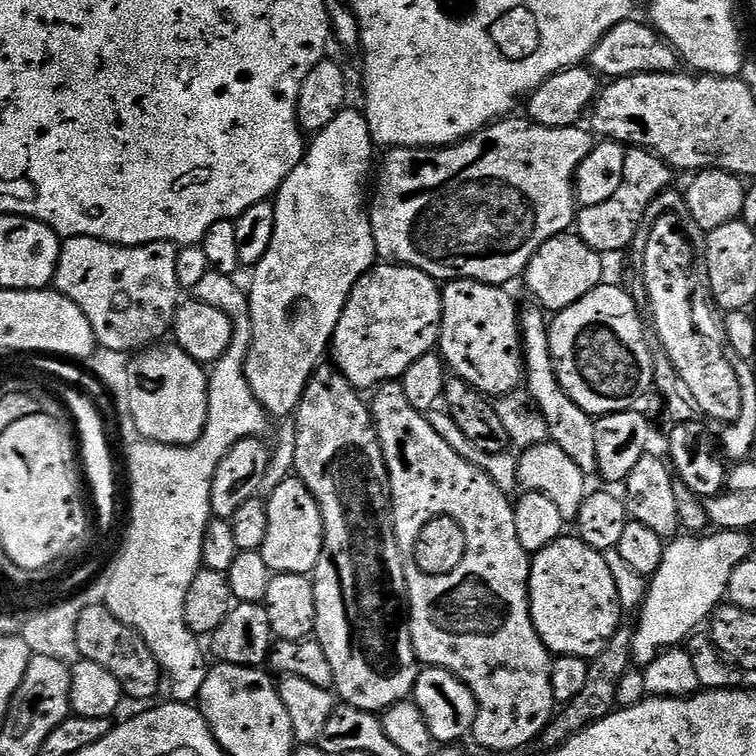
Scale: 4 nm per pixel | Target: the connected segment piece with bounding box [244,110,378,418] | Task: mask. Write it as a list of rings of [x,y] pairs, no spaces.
[[[345,110],[339,112],[334,118],[334,122],[330,122],[321,132],[317,132],[311,137],[302,162],[298,162],[298,166],[294,166],[294,170],[288,175],[286,182],[282,182],[282,186],[276,191],[274,197],[276,206],[274,238],[270,242],[270,250],[266,250],[266,254],[251,269],[252,288],[247,289],[248,313],[252,319],[252,344],[248,347],[248,358],[244,363],[244,376],[248,379],[250,390],[254,394],[254,398],[258,398],[258,402],[263,406],[269,417],[291,417],[295,413],[296,408],[302,402],[302,394],[306,390],[310,378],[320,367],[326,353],[329,351],[332,335],[338,326],[338,318],[342,318],[342,310],[346,306],[354,286],[377,263],[376,243],[372,233],[372,217],[366,207],[366,196],[364,200],[364,187],[367,186],[368,175],[372,172],[372,151],[374,151],[374,145],[370,134],[370,126],[366,122],[363,111],[351,112],[351,110]]]

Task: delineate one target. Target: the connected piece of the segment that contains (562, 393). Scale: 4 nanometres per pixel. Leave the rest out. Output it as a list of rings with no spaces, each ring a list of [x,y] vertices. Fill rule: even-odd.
[[[531,306],[519,313],[520,338],[523,341],[524,373],[526,390],[538,402],[548,423],[551,443],[557,444],[574,461],[574,466],[582,470],[585,477],[597,475],[598,445],[594,443],[596,420],[580,409],[566,394],[566,390],[556,380],[556,367],[548,345],[548,325],[545,313],[539,307]],[[545,319],[545,320],[544,320]]]

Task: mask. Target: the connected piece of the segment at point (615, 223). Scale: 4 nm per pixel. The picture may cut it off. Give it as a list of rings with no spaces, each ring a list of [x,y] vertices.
[[[629,147],[626,151],[626,174],[622,174],[622,186],[611,198],[606,198],[598,206],[581,207],[576,214],[575,235],[580,237],[586,246],[601,254],[628,250],[634,242],[636,228],[643,220],[647,207],[662,192],[673,187],[673,169],[659,156],[647,152],[644,148]]]

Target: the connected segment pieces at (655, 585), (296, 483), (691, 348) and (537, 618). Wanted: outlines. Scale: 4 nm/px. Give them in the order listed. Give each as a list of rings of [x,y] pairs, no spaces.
[[[718,530],[709,534],[686,534],[665,547],[662,562],[649,579],[647,598],[639,609],[640,620],[632,633],[632,661],[637,667],[645,668],[661,651],[685,643],[684,640],[703,621],[705,623],[727,597],[730,575],[753,555],[753,535],[749,531]]]
[[[291,479],[282,481],[273,490],[272,497],[267,497],[266,542],[259,553],[266,562],[269,573],[308,576],[318,566],[318,558],[324,549],[324,519],[314,494],[310,494],[300,479]]]
[[[668,212],[662,215],[654,224],[650,233],[650,239],[646,247],[646,258],[642,281],[645,283],[650,298],[650,314],[652,323],[660,335],[661,349],[669,356],[677,371],[677,378],[680,379],[683,391],[690,397],[692,404],[701,413],[704,412],[712,420],[717,420],[720,426],[727,426],[733,423],[742,411],[742,386],[738,374],[734,374],[734,366],[730,358],[726,358],[724,344],[719,339],[711,340],[708,336],[696,332],[696,324],[692,321],[692,304],[698,292],[707,291],[707,279],[694,269],[696,255],[689,238],[684,231],[684,224],[681,215],[675,212]]]
[[[565,534],[550,546],[535,553],[531,561],[532,573],[528,579],[528,605],[532,611],[534,630],[538,630],[538,638],[542,638],[542,642],[548,647],[553,657],[573,656],[591,662],[595,656],[602,654],[604,645],[610,642],[610,638],[622,623],[618,590],[614,586],[614,574],[610,574],[610,566],[605,553],[595,552],[575,535]]]

